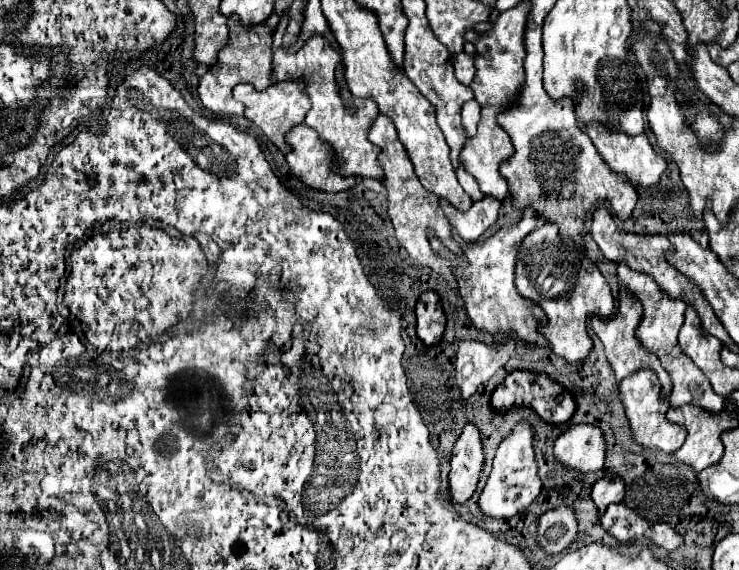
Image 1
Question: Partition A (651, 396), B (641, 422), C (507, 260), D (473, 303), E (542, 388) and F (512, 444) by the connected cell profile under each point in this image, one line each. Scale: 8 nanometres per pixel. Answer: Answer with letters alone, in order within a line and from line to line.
A B
C D
E
F

